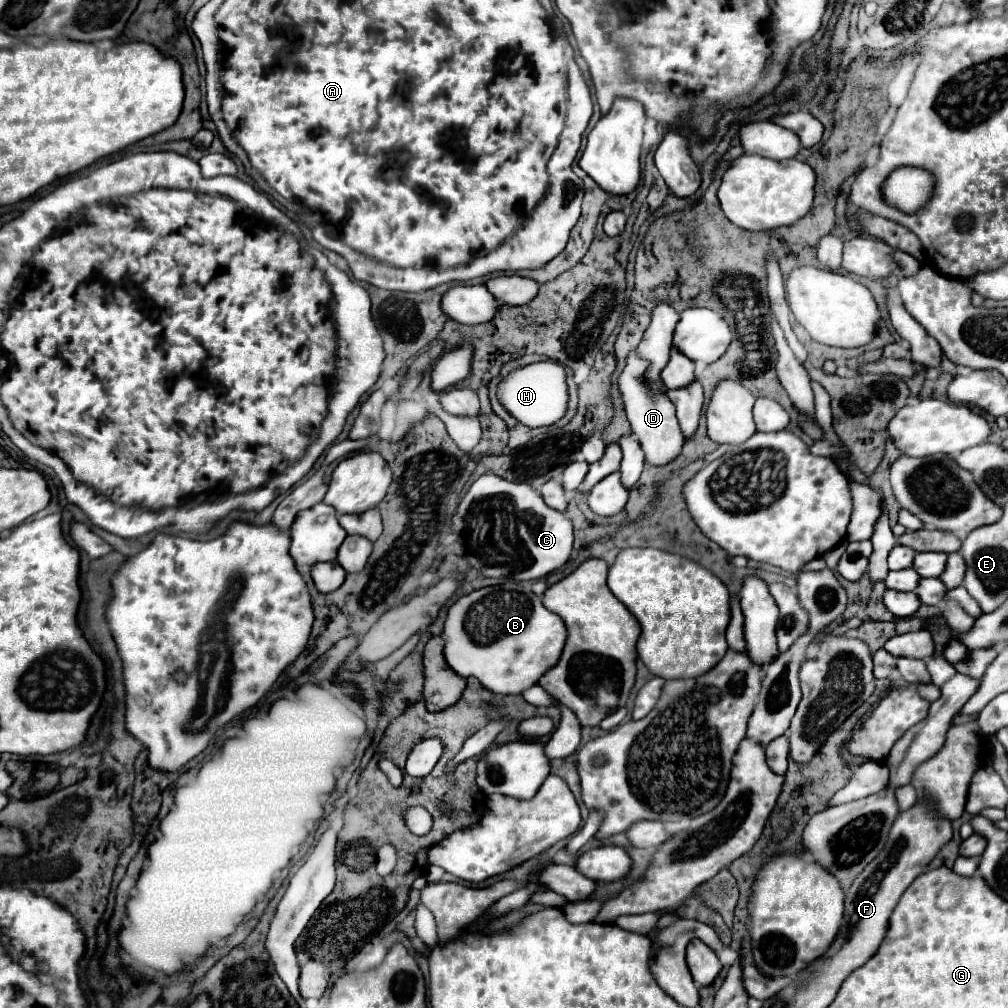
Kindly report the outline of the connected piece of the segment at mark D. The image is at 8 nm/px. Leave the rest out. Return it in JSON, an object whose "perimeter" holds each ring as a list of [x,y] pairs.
{"perimeter":[[[636,351],[628,353],[626,367],[618,377],[618,391],[622,395],[622,403],[624,403],[628,421],[632,425],[632,433],[634,433],[636,441],[642,445],[642,451],[646,453],[646,461],[652,465],[666,465],[680,453],[680,449],[684,445],[684,435],[680,431],[676,411],[674,411],[668,395],[662,391],[654,391],[648,385],[648,381],[644,379],[648,365],[650,363],[646,359],[642,359]]]}

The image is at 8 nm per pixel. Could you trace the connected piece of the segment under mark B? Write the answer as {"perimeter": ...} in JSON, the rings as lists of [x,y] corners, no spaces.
{"perimeter":[[[506,581],[502,585],[482,587],[468,595],[458,597],[450,607],[444,621],[442,637],[446,641],[444,657],[446,663],[462,677],[476,677],[484,687],[488,687],[492,693],[510,695],[510,693],[522,693],[524,689],[538,683],[544,671],[548,671],[558,659],[566,643],[566,627],[564,621],[548,611],[540,597],[530,591],[528,583],[516,583]]]}

